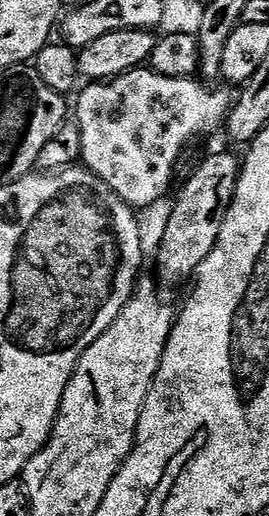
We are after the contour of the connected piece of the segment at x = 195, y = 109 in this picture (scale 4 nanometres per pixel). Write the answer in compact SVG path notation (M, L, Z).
M150 67L132 69L129 73L113 77L111 81L85 84L85 89L79 90L81 93L76 105L74 101L74 119L82 135L80 161L84 168L103 179L127 205L137 211L158 204L172 185L172 176L176 173L176 164L179 163L184 148L195 137L212 133L219 125L221 128L227 122L228 110L232 108L234 100L233 94L228 94L227 88L211 89L208 85L211 84L196 77L174 79L158 75Z

